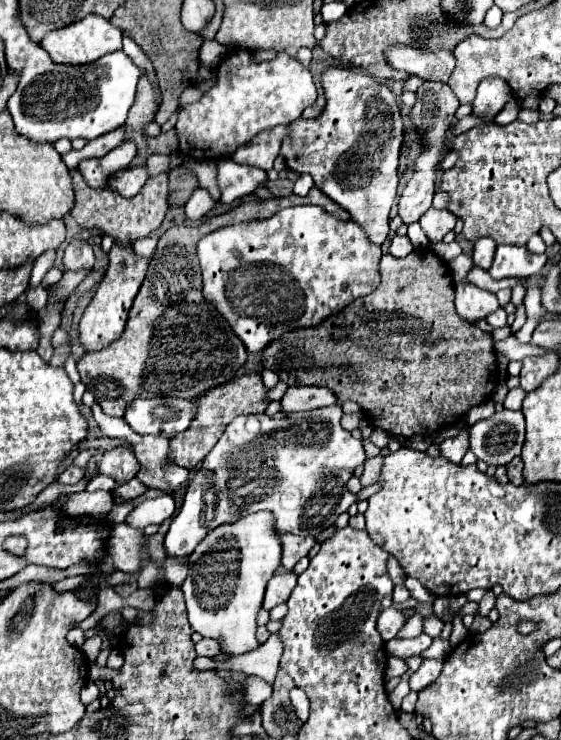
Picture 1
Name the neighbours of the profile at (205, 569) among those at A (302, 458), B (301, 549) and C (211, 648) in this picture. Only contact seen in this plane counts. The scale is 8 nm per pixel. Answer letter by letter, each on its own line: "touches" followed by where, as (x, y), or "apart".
A: touches (234, 522)
B: touches (281, 553)
C: touches (215, 640)

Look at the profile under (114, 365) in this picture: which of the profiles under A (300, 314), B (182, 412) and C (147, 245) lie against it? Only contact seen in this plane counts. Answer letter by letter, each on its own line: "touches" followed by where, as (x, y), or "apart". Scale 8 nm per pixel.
A: touches (259, 219)
B: touches (153, 397)
C: touches (154, 248)

